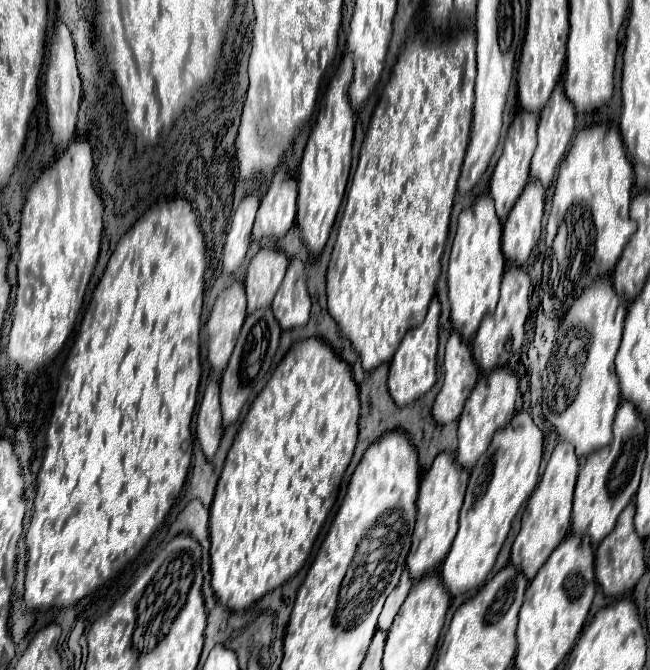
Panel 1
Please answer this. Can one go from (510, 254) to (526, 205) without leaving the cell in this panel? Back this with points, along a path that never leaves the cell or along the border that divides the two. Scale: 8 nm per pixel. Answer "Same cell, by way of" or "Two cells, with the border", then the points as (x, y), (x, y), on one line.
Same cell, by way of (513, 238), (519, 234)

